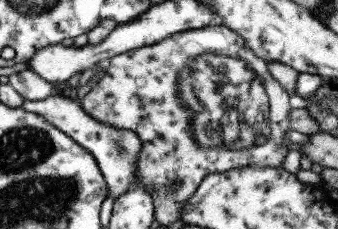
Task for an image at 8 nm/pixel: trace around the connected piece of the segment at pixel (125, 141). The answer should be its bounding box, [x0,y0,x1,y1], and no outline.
[21,93,142,198]

